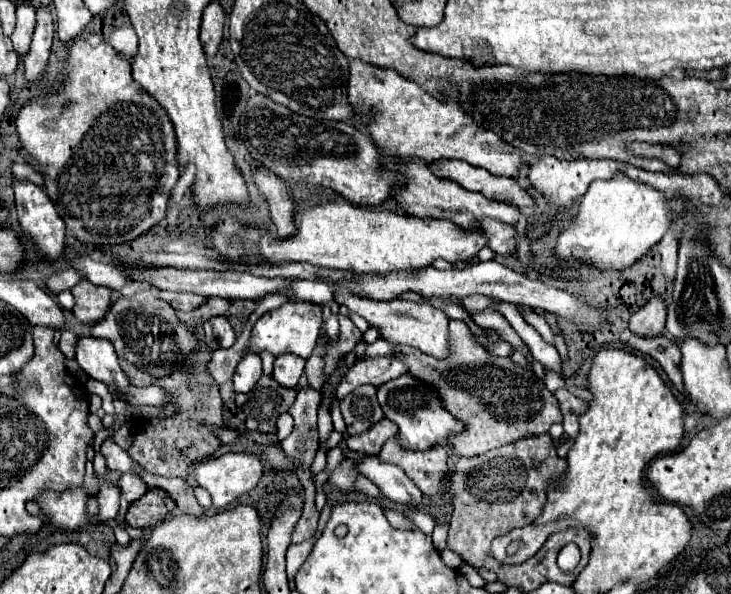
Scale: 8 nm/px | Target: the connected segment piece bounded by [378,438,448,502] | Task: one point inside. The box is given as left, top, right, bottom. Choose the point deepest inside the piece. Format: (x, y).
(427, 470)

